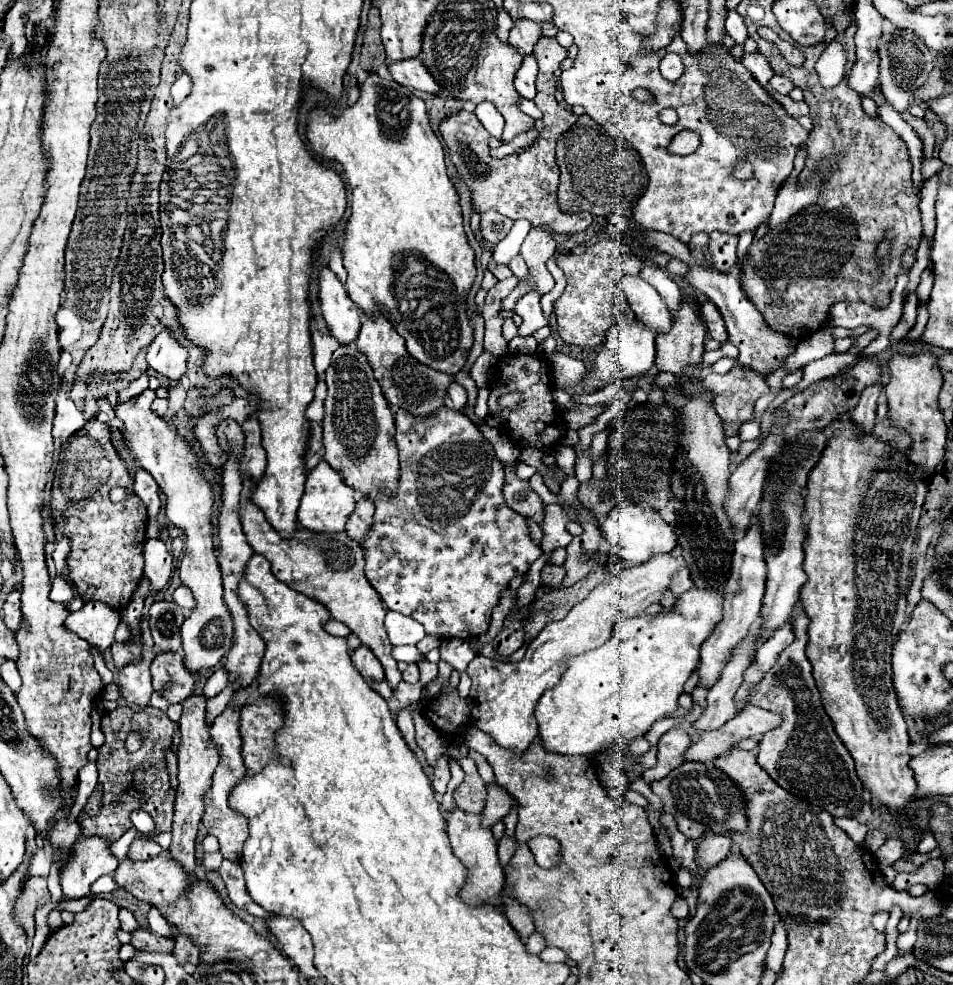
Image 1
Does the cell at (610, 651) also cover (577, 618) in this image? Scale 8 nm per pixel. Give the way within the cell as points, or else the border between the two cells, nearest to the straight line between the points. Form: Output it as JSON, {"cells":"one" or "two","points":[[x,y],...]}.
{"cells":"two","points":[[561,679],[565,671],[565,658],[567,656],[582,655],[586,651],[601,647],[610,639],[614,627],[620,621],[645,614]]}

